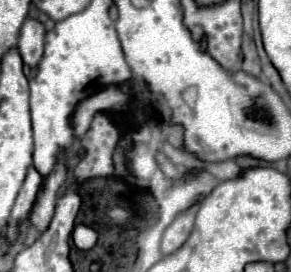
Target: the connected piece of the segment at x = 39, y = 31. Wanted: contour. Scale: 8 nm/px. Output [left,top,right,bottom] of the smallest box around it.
[18,19,44,67]

